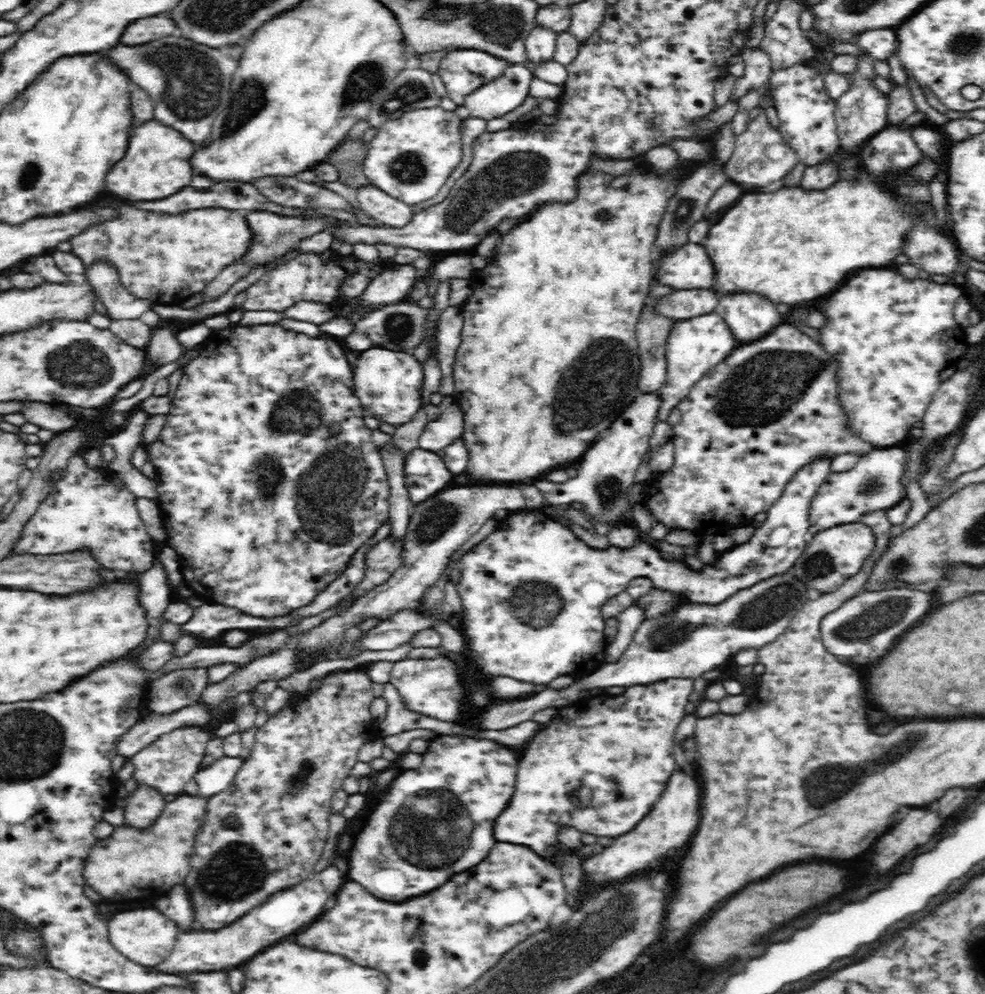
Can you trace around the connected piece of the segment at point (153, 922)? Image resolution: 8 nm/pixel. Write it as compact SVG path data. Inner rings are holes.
M155 906L146 910L118 912L112 914L110 918L107 916L106 920L108 920L107 929L113 947L132 962L147 968L156 966L168 956L168 952L176 944L176 936L180 934L177 922L165 914L160 914Z

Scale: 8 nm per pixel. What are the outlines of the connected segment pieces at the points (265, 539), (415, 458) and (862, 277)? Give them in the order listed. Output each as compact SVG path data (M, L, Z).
M262 324L262 326L244 326L244 328L232 328L232 330L218 330L213 331L213 333L205 340L204 344L198 349L199 355L188 361L183 370L183 376L180 378L180 384L177 386L176 398L174 404L172 404L172 410L169 410L166 414L168 422L164 425L162 429L162 436L156 444L152 444L148 448L148 454L150 456L149 461L156 464L158 480L158 498L156 499L160 506L160 514L162 515L162 520L164 520L164 533L166 533L166 538L164 538L163 543L168 545L168 548L172 548L176 554L178 554L178 560L182 564L180 572L186 580L186 582L194 592L206 596L204 600L208 602L216 602L216 604L222 604L222 606L228 606L228 608L234 608L238 610L240 614L246 614L251 618L258 618L264 622L270 622L271 620L276 620L276 618L286 618L286 616L292 616L296 610L302 610L310 605L314 600L318 600L320 594L330 586L330 583L337 580L340 575L348 568L350 558L352 555L369 539L374 536L374 532L378 530L378 527L386 518L389 516L389 503L388 498L390 496L390 483L389 474L387 473L385 467L385 457L381 453L380 447L376 446L372 442L372 429L366 426L364 417L367 415L363 409L360 400L358 400L357 394L354 394L354 374L352 374L352 366L350 362L346 359L345 346L342 340L334 335L328 333L320 333L318 336L310 336L309 334L304 334L300 332L294 332L294 330L288 330L288 328L282 328L280 324Z
M416 449L404 458L404 483L412 508L450 488L453 474L438 453Z
M876 268L876 270L864 270L858 276L852 276L836 294L832 294L828 300L824 300L820 304L820 310L824 310L824 314L828 314L832 318L832 324L822 330L822 342L820 343L826 346L826 350L829 350L831 354L836 354L837 358L839 358L842 404L849 411L853 429L857 430L866 440L875 444L877 448L902 445L905 441L917 435L914 431L914 424L923 420L932 397L936 394L936 390L940 388L940 372L948 367L952 361L962 357L960 350L966 350L969 347L968 342L966 342L964 328L954 322L954 306L958 304L960 296L962 296L960 288L956 288L952 284L936 284L936 282L926 282L926 280L914 280L914 282L910 282L910 280L904 280L900 274L896 274L894 270Z

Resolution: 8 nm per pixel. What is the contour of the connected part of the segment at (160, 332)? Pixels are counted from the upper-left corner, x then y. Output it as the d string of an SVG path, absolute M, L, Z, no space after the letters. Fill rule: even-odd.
M170 320L154 329L152 338L144 353L148 361L154 364L154 369L165 364L170 364L178 359L182 350L175 337L178 329L178 321Z

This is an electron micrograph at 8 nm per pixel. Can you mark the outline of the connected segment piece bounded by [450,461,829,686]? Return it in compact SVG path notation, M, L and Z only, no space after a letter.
M820 461L813 465L807 466L802 472L798 473L793 481L790 481L786 485L786 490L782 493L782 496L772 505L772 508L767 512L767 519L762 523L760 527L755 529L754 535L752 535L745 543L739 543L734 545L732 549L724 551L722 556L718 556L718 560L714 560L712 564L704 564L702 570L693 570L688 563L684 560L664 560L658 553L658 550L647 541L640 541L636 543L630 550L622 550L616 547L610 546L606 550L592 550L584 541L578 539L571 530L548 520L548 518L542 518L540 522L540 512L518 512L514 516L510 516L510 520L504 520L502 524L498 524L498 530L492 532L490 536L486 536L480 544L476 544L468 554L462 556L462 560L458 560L454 564L454 570L450 572L450 582L456 586L464 606L466 606L466 612L468 612L468 618L464 620L464 634L470 638L470 646L472 646L472 658L476 660L476 664L482 668L482 672L486 672L486 676L492 676L496 674L498 677L510 677L516 680L525 680L526 682L536 682L536 684L548 685L548 682L554 680L556 676L564 676L564 674L588 674L592 670L596 670L603 665L603 656L607 649L607 644L604 637L604 619L600 617L601 607L605 604L606 600L610 597L617 596L622 592L628 590L630 582L633 582L637 577L650 577L656 583L659 591L666 592L676 598L685 599L692 602L702 602L702 604L717 604L717 602L724 602L730 596L734 596L746 588L752 588L755 584L764 582L764 580L770 580L774 576L788 573L794 562L798 560L802 548L806 546L808 537L808 527L811 524L809 521L811 504L814 495L818 492L820 485L828 476L828 461Z

